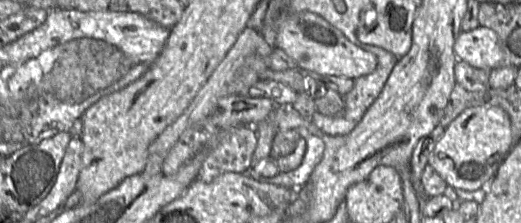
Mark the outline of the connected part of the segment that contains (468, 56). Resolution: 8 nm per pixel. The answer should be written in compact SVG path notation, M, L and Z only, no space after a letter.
M484 26L462 31L455 41L454 53L458 61L465 61L474 68L486 71L505 64L504 52L496 32Z

